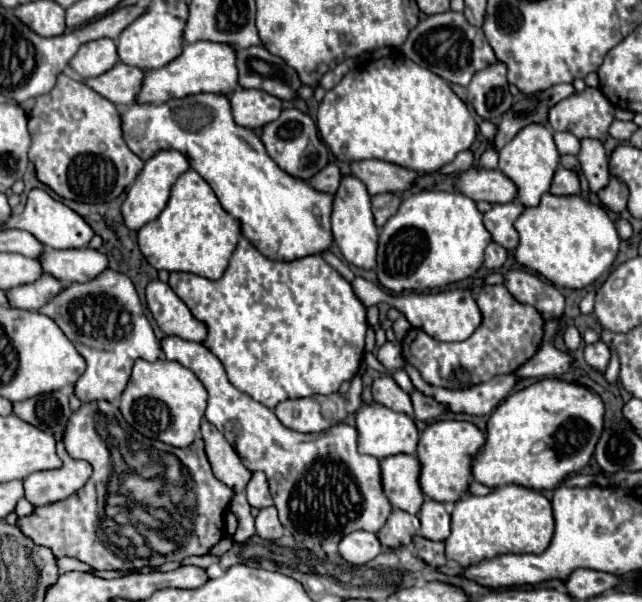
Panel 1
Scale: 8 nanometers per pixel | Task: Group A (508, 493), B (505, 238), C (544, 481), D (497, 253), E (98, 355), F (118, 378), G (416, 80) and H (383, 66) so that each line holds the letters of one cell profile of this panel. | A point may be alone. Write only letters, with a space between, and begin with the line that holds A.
A
B
C
D
E F
G H

